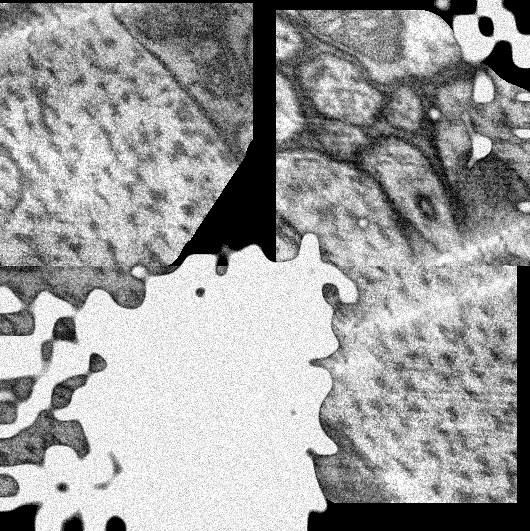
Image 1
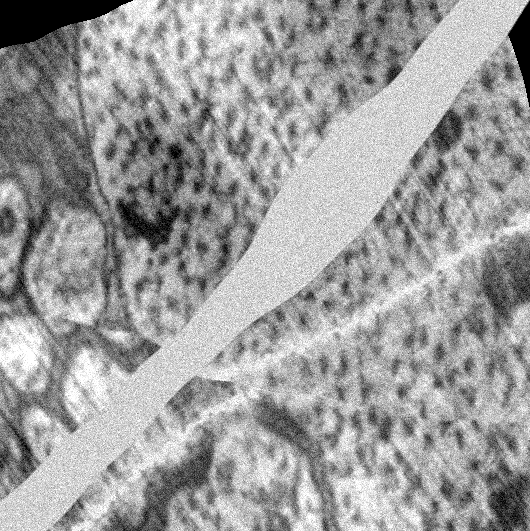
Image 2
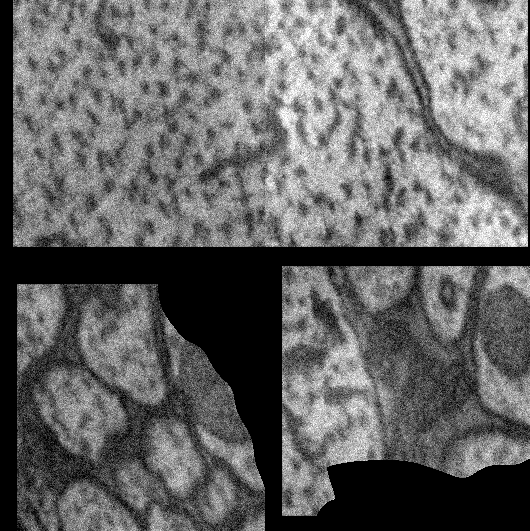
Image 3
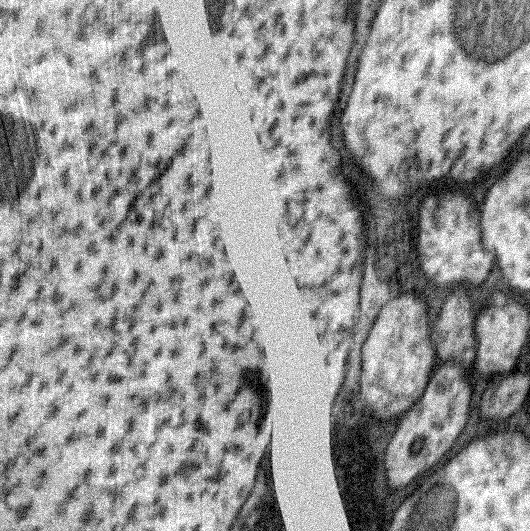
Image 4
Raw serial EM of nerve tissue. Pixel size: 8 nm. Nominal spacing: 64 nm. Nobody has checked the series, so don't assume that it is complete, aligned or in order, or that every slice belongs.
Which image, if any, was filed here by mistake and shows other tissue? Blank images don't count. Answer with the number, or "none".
none

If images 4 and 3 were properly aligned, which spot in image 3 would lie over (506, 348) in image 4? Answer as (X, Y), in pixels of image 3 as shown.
(182, 456)

